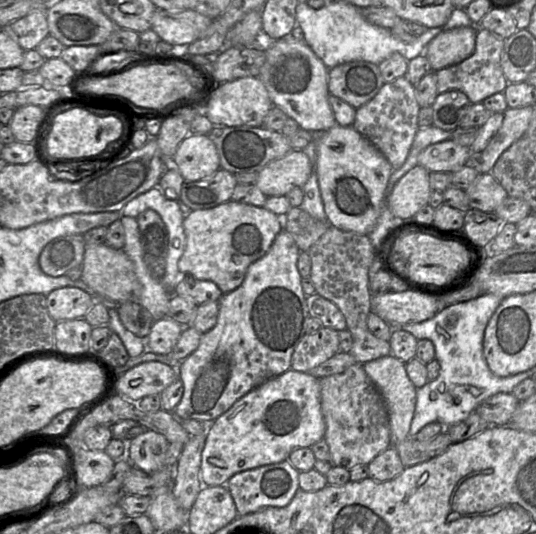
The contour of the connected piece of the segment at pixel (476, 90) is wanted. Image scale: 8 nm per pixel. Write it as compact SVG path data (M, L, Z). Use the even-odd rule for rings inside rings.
M477 27L473 54L457 64L436 71L438 94L460 90L467 95L470 103L478 103L497 92L503 92L509 83L500 64L505 39L485 28Z

